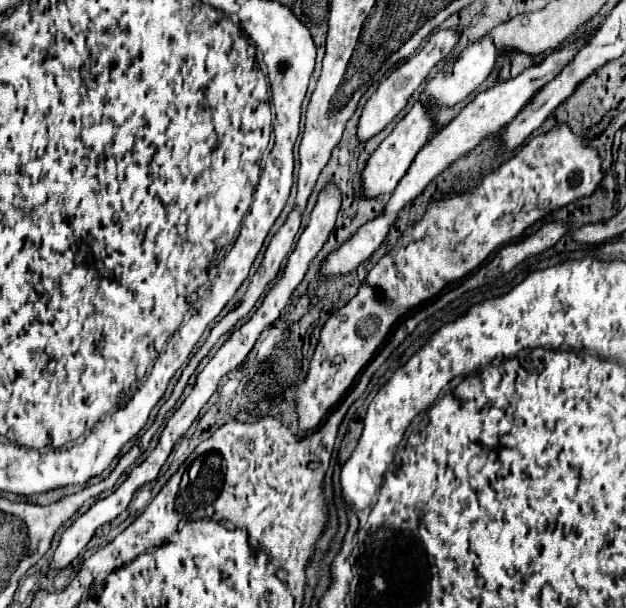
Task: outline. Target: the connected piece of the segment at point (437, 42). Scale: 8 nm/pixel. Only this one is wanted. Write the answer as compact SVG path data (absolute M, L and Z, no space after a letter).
M439 30L439 32L433 32L425 46L415 54L411 56L411 60L407 60L405 64L397 66L379 86L377 90L373 92L373 96L365 102L363 106L363 112L361 112L361 118L359 118L359 124L357 124L357 140L359 142L367 142L371 136L375 136L377 132L381 132L409 102L411 94L423 84L423 80L429 76L429 70L441 60L445 58L453 48L455 44L459 42L459 32L457 30Z

